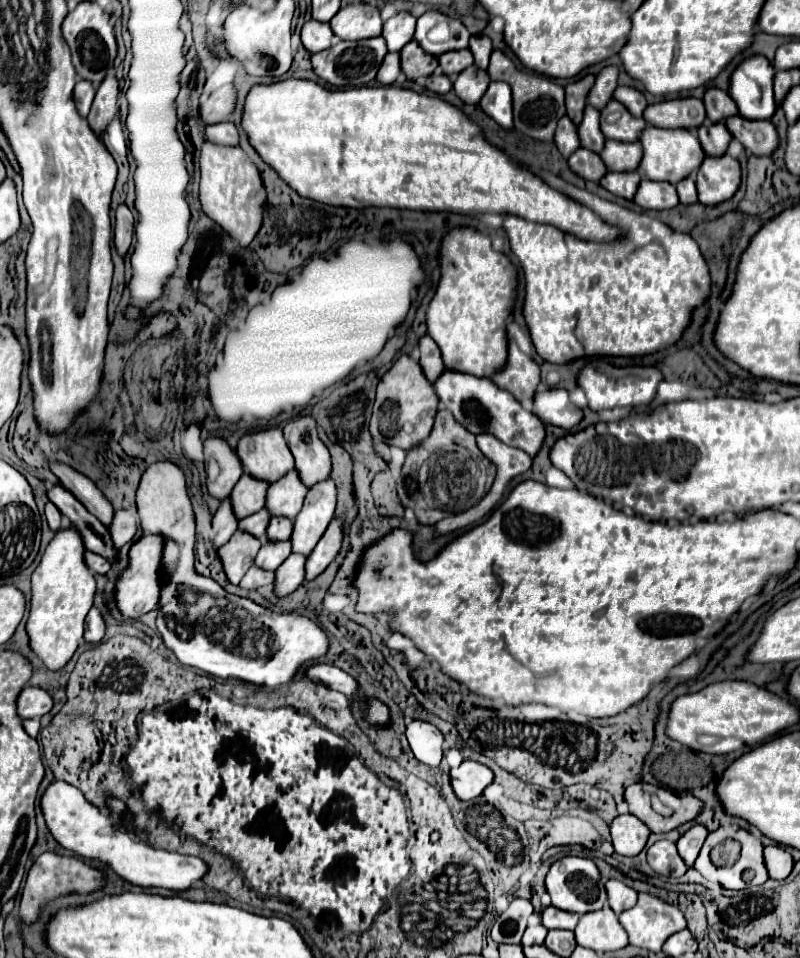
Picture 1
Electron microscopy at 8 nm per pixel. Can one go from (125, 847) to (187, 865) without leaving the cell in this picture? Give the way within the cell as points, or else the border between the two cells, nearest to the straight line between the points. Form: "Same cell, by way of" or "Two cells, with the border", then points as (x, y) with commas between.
Same cell, by way of (156, 867)

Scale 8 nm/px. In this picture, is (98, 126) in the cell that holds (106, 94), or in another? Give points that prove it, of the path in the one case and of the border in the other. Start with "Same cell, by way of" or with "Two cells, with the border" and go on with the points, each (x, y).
Same cell, by way of (107, 111)

